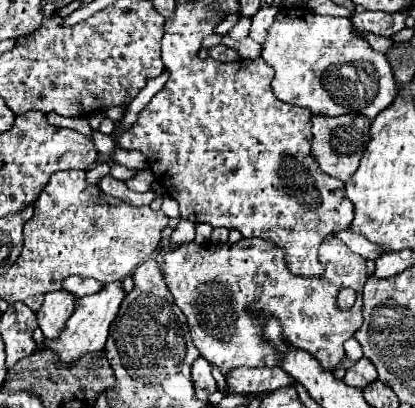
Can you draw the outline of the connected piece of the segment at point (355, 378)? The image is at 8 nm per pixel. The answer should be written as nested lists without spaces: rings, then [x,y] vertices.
[[[361,358],[353,368],[347,370],[347,374],[345,374],[343,380],[345,380],[347,386],[365,388],[365,386],[369,386],[371,382],[377,380],[377,370],[375,370],[373,364],[369,364],[369,362],[365,362],[365,360]]]

